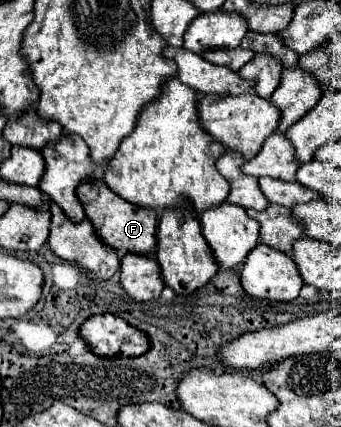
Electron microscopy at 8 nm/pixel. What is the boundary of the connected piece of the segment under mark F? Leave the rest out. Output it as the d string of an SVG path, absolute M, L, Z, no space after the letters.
M102 180L90 182L90 184L82 182L76 188L76 194L86 212L86 218L94 226L96 236L104 244L108 244L116 250L126 250L126 252L134 252L134 254L144 254L144 256L154 254L154 246L156 246L156 212L154 210L130 206L130 202L120 200L120 196L116 196Z

